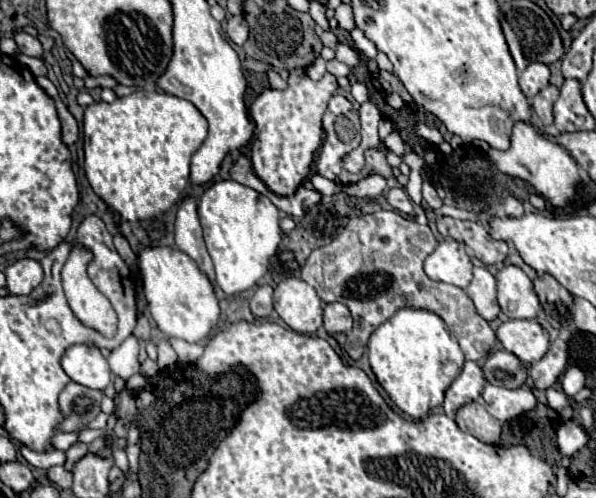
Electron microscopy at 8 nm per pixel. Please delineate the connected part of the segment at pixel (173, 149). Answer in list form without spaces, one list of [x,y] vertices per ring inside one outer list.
[[[136,90],[112,104],[96,102],[84,110],[84,170],[92,190],[124,220],[154,220],[168,212],[190,184],[190,158],[208,132],[206,118],[188,100],[166,92]]]

